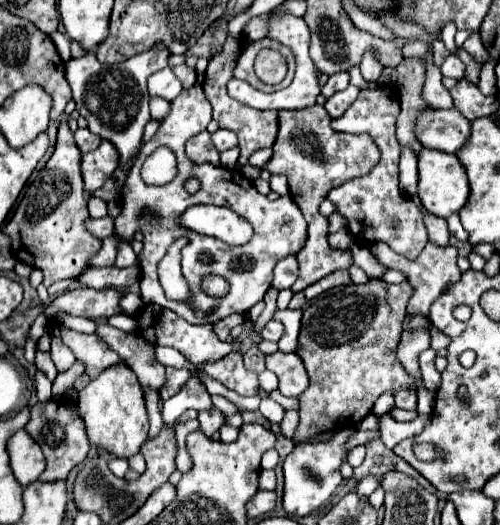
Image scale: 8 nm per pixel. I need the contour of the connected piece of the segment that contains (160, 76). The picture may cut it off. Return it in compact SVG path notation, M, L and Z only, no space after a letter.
M168 66L148 78L148 90L152 96L164 96L166 100L174 100L182 92L182 84Z

